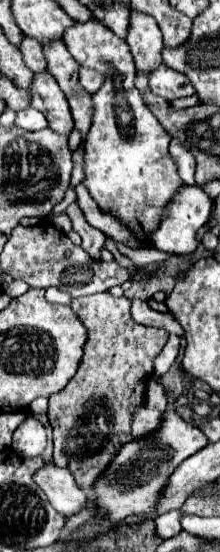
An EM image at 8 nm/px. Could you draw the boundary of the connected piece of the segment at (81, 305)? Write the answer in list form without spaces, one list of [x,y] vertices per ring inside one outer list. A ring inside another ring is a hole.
[[[108,292],[74,298],[70,308],[84,322],[88,338],[74,378],[64,390],[50,396],[48,418],[54,428],[54,464],[68,468],[78,488],[90,488],[116,448],[132,440],[132,410],[142,404],[146,382],[154,374],[154,358],[162,352],[168,334],[136,324],[130,314],[130,300],[114,298]],[[68,442],[74,450],[68,448]]]

